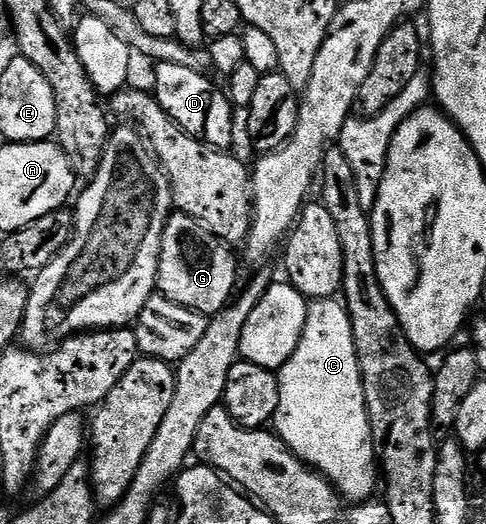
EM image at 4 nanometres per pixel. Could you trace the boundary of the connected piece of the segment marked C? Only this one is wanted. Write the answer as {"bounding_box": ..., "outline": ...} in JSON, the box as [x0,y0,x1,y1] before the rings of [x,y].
{"bounding_box":[272,298,380,503],"outline":[[[337,298],[315,299],[307,306],[304,333],[292,357],[277,372],[280,405],[272,420],[278,438],[308,467],[319,471],[343,500],[362,503],[380,483],[380,467],[376,462],[374,438],[370,435],[370,418],[366,412],[362,374],[350,324],[350,314]]]}

